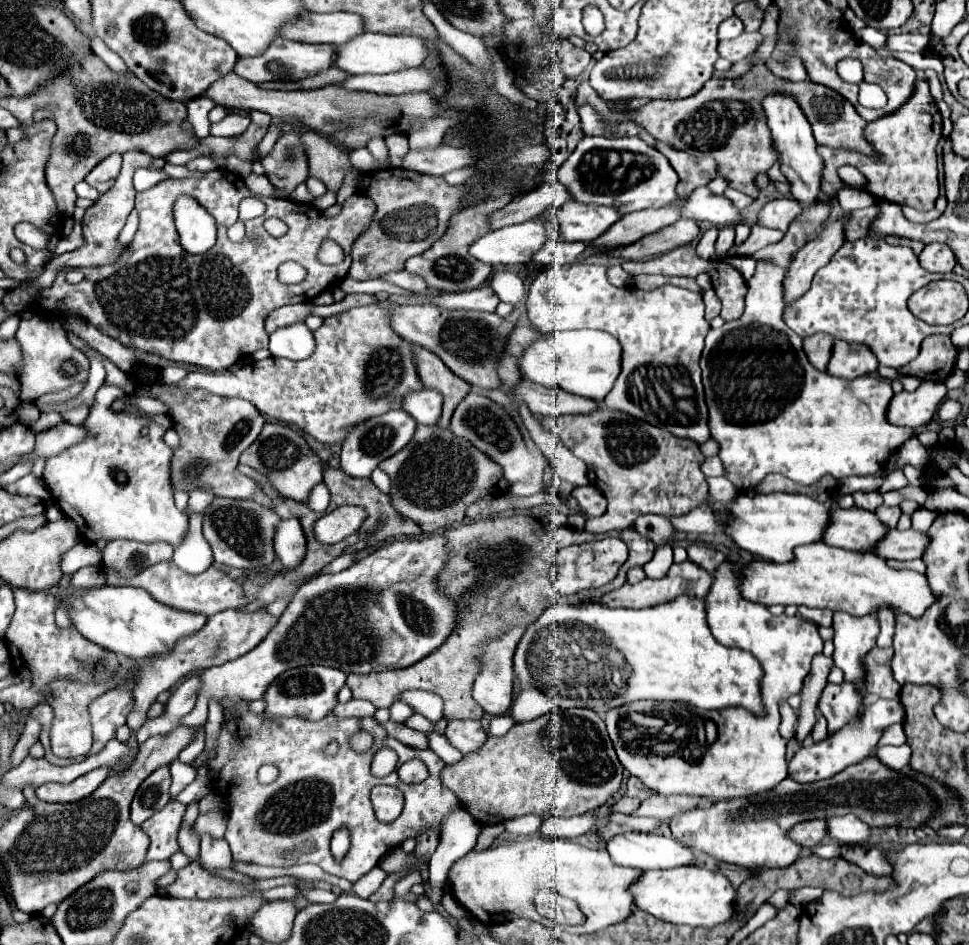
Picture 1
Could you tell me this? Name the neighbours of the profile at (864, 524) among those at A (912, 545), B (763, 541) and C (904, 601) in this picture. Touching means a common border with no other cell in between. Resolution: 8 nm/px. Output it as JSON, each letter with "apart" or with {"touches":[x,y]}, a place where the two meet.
{"A":{"touches":[880,540]},"B":{"touches":[829,522]},"C":{"touches":[845,549]}}

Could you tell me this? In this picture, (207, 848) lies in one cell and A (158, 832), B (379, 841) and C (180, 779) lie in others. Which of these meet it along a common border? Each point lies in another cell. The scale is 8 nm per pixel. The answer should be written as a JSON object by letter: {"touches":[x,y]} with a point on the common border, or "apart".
{"A":"apart","B":{"touches":[229,848]},"C":"apart"}

